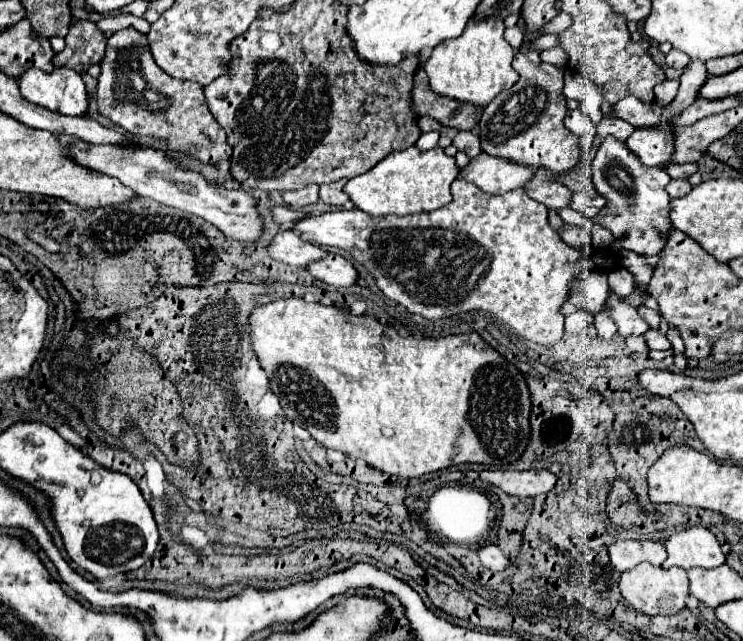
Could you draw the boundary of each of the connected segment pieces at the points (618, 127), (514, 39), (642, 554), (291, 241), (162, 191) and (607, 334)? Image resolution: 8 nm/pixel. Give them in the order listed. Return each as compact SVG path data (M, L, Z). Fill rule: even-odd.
M601 118L601 122L597 124L597 136L603 140L605 136L613 134L615 138L621 138L623 142L633 134L633 126L621 118Z
M517 26L507 28L507 30L505 30L505 40L517 50L517 48L521 46L521 42L523 42L523 32L521 32Z
M619 540L607 548L611 564L615 570L625 572L641 562L651 562L653 566L661 566L667 558L665 546L653 540Z
M283 230L271 240L271 244L267 246L267 254L273 260L279 260L289 266L307 266L311 260L323 258L327 252L313 246L311 242L301 240L299 234L291 230Z
M87 144L87 150L69 146L69 154L77 164L117 178L121 184L125 184L139 196L153 198L161 204L195 214L195 216L211 222L213 226L217 226L221 232L225 232L227 236L231 236L235 240L253 242L261 236L263 228L261 228L259 214L255 210L255 200L245 190L225 190L225 188L209 186L201 174L185 172L185 170L177 168L175 162L171 162L167 158L167 154L161 150L147 148L147 146Z
M601 310L597 316L595 316L595 328L599 332L599 338L601 340L611 340L615 336L615 322L609 318L607 314L609 310Z

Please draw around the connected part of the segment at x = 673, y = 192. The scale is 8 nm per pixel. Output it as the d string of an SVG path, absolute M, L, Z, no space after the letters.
M671 180L671 182L667 184L667 194L669 194L671 198L681 198L681 196L689 194L691 188L693 188L693 186L691 186L687 180Z

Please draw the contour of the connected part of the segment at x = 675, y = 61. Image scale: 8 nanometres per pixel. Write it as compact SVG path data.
M671 50L667 56L665 56L665 62L669 68L685 68L689 64L689 56L685 52L679 52L679 50Z

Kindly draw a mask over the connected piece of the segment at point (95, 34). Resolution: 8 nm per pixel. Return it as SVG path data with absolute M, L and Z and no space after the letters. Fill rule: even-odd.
M93 20L73 22L65 40L65 50L53 56L55 66L69 66L71 70L83 74L89 66L99 64L103 60L107 36L103 30L99 30L99 26Z

